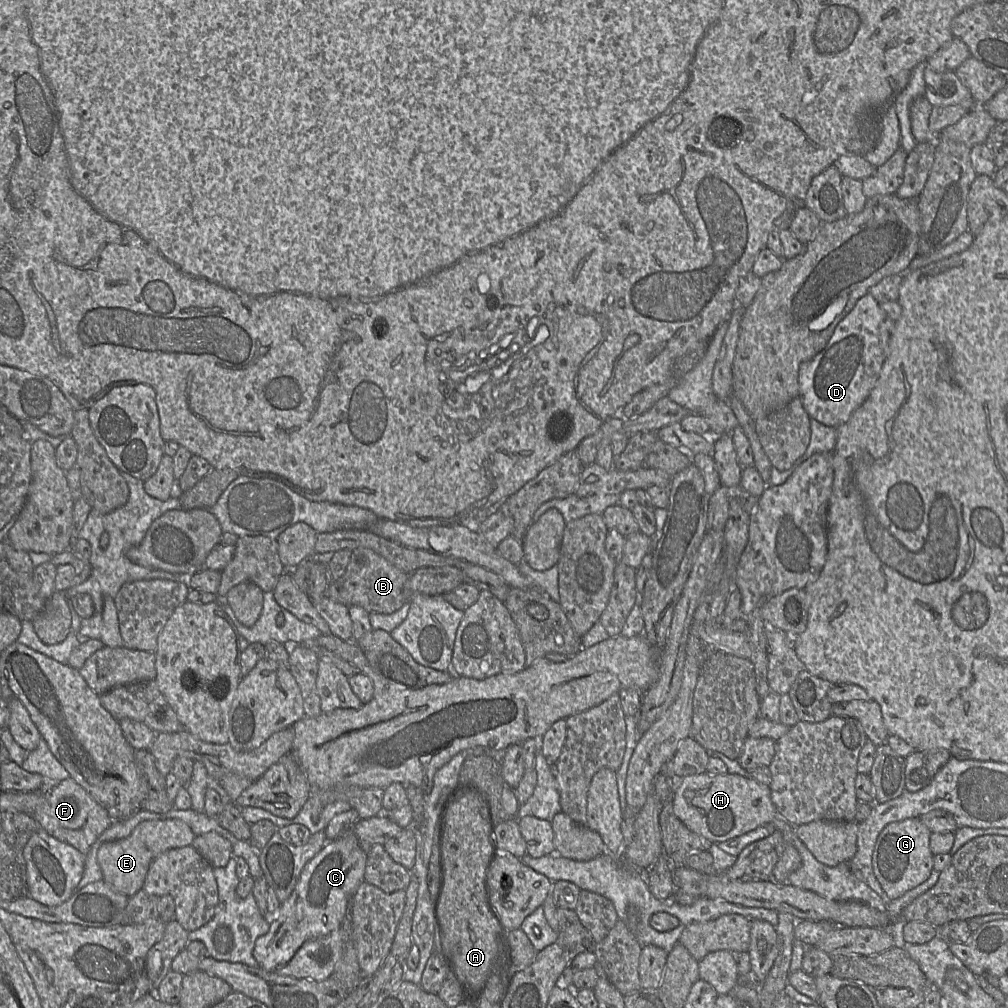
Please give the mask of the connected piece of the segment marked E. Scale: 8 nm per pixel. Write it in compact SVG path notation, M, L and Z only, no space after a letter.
M180 819L143 821L128 837L101 845L97 860L103 881L115 891L132 897L143 888L149 866L158 855L173 848L190 846L195 837L190 826Z

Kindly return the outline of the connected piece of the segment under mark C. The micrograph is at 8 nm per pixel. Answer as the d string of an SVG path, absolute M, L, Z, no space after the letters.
M352 831L327 842L321 851L306 864L295 889L289 898L281 903L277 916L270 918L269 931L256 939L253 956L259 967L296 979L323 981L331 977L343 951L342 921L353 896L365 881L366 860L367 852L360 847L358 839Z

